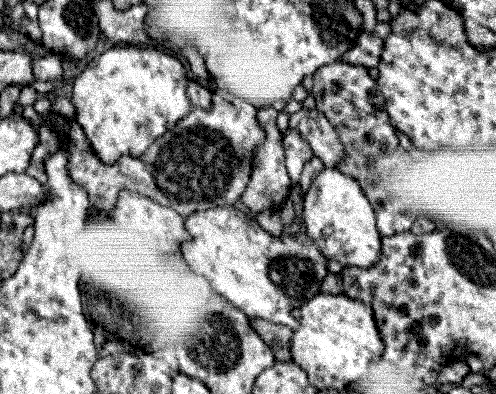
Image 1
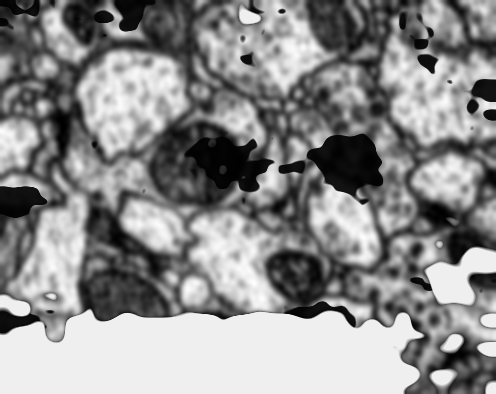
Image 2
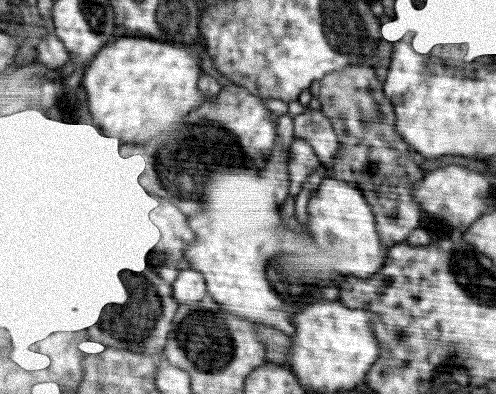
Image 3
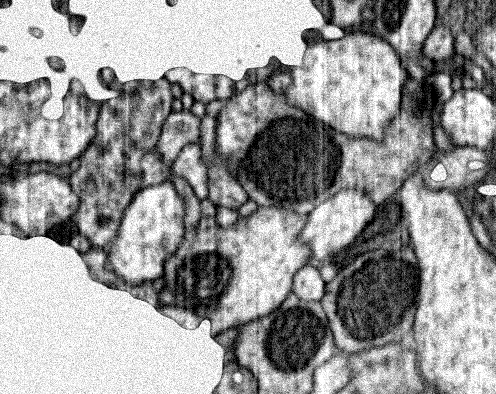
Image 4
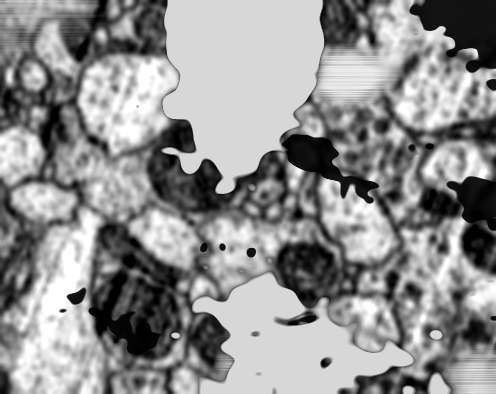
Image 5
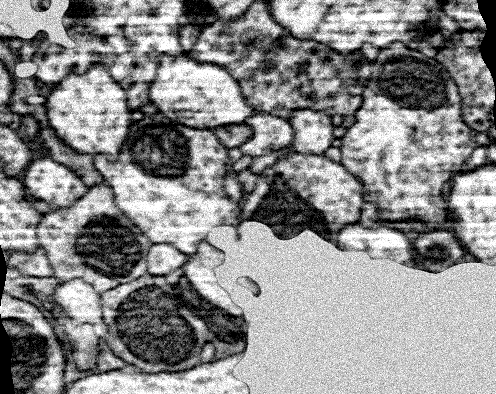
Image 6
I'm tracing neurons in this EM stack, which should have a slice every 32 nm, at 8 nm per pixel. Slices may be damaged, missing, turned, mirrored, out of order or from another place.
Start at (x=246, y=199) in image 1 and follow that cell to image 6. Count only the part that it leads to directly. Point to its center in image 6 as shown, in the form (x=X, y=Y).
(x=247, y=178)

